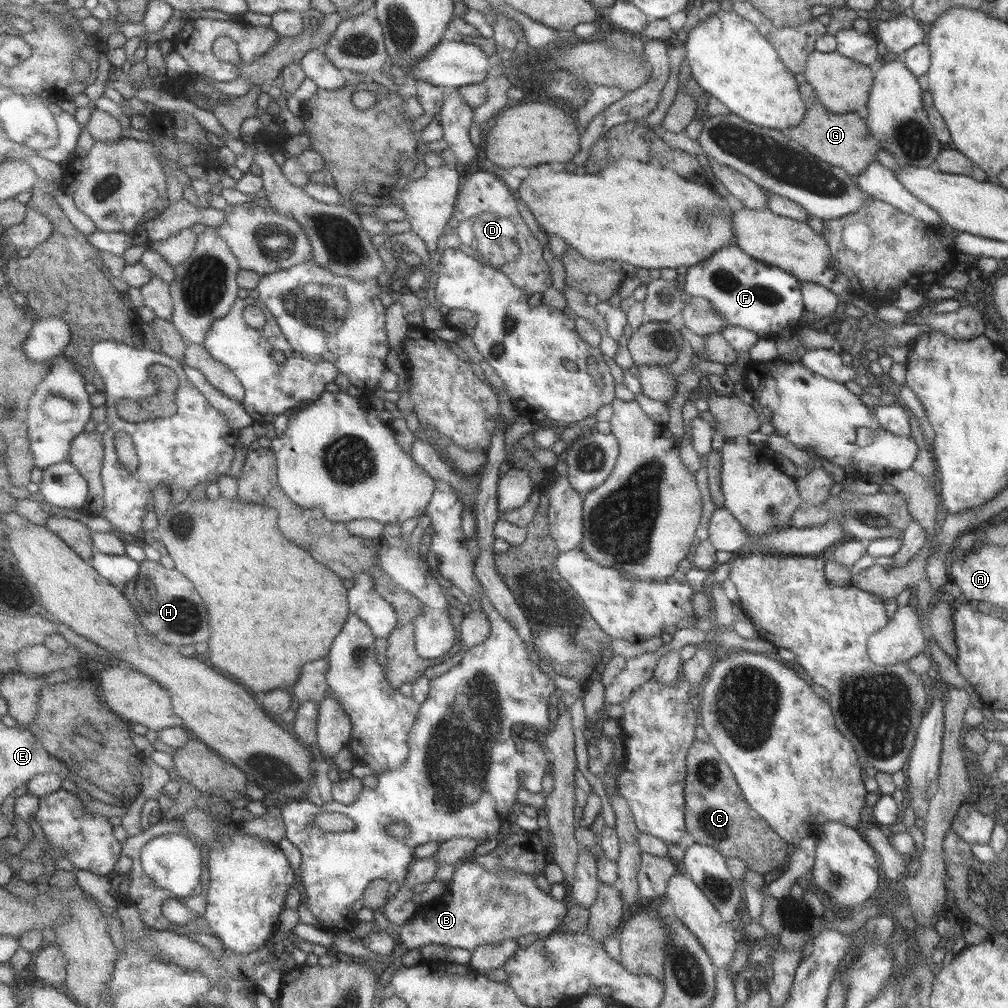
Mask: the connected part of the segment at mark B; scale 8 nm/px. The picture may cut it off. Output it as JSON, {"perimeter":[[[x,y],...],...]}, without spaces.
{"perimeter":[[[471,859],[462,862],[440,898],[419,908],[412,920],[399,927],[400,941],[407,950],[439,944],[465,949],[473,954],[485,944],[516,940],[528,934],[551,935],[567,917],[566,902],[553,898],[531,876],[518,872],[521,871],[496,876]]]}

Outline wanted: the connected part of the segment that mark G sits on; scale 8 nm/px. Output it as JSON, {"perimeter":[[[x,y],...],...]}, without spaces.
{"perimeter":[[[803,82],[798,84],[798,91],[805,104],[805,113],[799,121],[799,125],[791,129],[783,129],[782,133],[799,144],[809,154],[819,158],[821,162],[841,168],[852,177],[865,170],[865,166],[873,161],[873,154],[881,150],[878,140],[871,136],[866,127],[864,118],[859,117],[855,111],[837,114],[825,110],[825,107],[817,98],[811,84]]]}

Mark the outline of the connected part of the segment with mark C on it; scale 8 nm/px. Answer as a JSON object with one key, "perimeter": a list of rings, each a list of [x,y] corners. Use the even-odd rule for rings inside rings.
{"perimeter":[[[695,740],[687,750],[683,798],[684,826],[694,842],[707,844],[726,858],[742,860],[748,870],[761,876],[786,866],[791,847],[747,804],[731,769],[707,740]]]}

